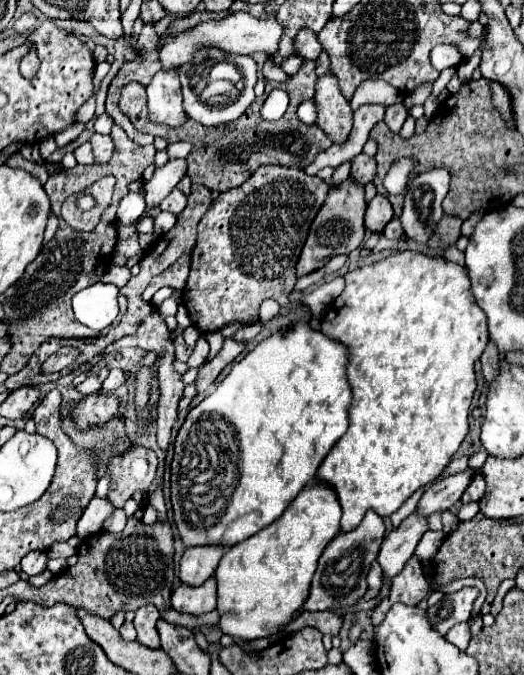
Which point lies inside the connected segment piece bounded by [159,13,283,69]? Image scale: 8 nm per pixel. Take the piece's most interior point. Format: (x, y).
(239, 33)

